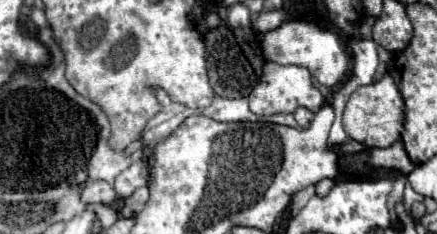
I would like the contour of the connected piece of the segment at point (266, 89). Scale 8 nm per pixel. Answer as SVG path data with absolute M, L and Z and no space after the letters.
M266 62L262 70L262 78L258 86L248 96L250 110L254 114L278 114L278 112L294 112L304 106L310 112L318 112L322 108L322 94L312 84L312 74L302 66L280 66L274 62Z

